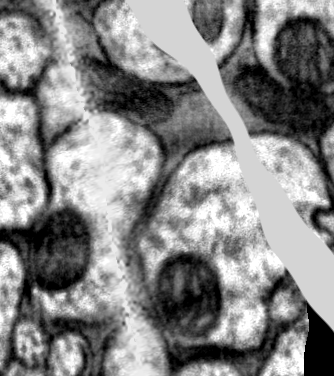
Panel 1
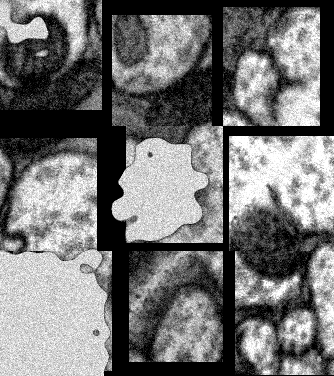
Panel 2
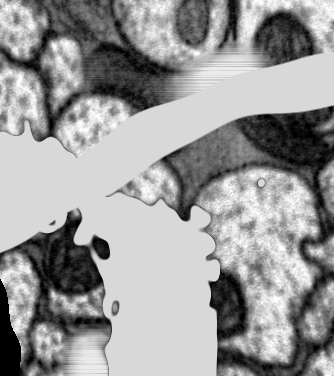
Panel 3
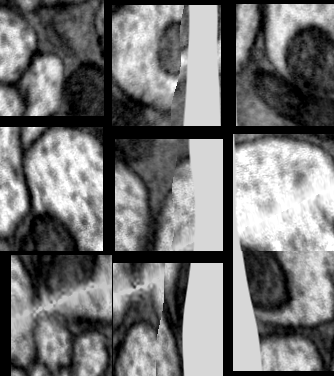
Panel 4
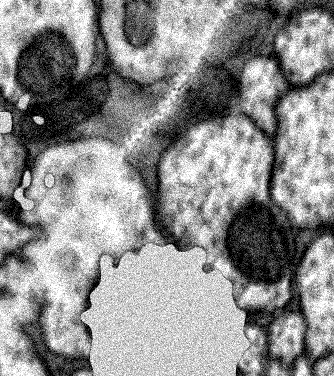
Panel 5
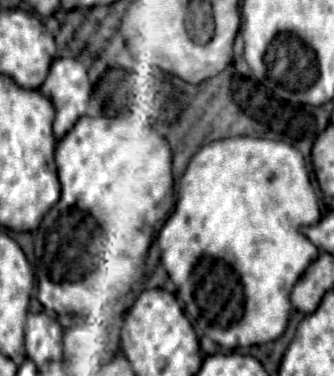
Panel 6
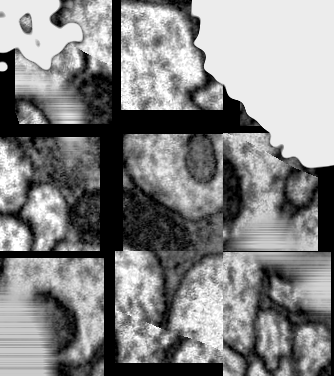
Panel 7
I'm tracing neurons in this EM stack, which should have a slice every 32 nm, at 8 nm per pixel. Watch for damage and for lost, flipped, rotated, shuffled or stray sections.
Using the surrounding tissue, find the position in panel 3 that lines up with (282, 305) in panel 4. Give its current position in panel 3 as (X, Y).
(235, 334)

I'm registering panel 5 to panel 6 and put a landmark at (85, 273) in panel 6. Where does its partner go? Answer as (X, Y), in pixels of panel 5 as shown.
(246, 271)

